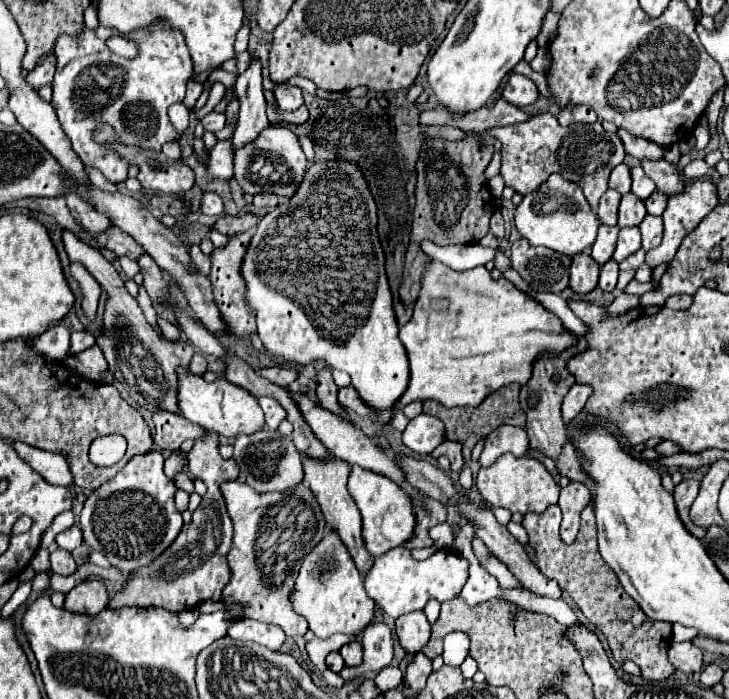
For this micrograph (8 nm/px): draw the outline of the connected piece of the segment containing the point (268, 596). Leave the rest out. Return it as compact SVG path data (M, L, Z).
M223 482L221 494L233 520L233 546L227 554L231 580L227 582L221 600L245 604L245 618L275 624L283 628L289 638L303 636L307 632L307 622L293 612L289 594L295 586L303 558L321 542L327 526L309 484L301 482L285 492L257 494L247 484Z

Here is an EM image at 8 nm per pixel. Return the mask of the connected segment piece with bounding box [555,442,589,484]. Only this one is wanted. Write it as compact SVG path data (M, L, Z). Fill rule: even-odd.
M567 442L567 444L563 446L561 456L559 456L557 462L555 462L555 468L557 468L557 472L559 472L561 476L567 476L571 482L579 480L579 482L589 484L589 478L587 478L587 474L583 472L581 462L577 460L577 456L575 456L575 448L573 448L571 442Z

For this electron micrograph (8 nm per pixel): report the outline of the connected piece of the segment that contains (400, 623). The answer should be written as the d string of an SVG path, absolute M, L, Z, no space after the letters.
M411 612L411 614L405 614L403 618L397 618L395 634L399 638L401 648L407 654L417 654L429 642L431 624L427 622L423 612Z

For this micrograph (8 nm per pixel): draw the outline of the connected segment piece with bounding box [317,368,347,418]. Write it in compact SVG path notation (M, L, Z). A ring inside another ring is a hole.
M319 370L317 372L317 398L321 402L323 408L333 410L335 414L341 414L343 418L347 418L347 414L343 412L343 408L337 404L337 386L333 384L331 378L331 370Z

